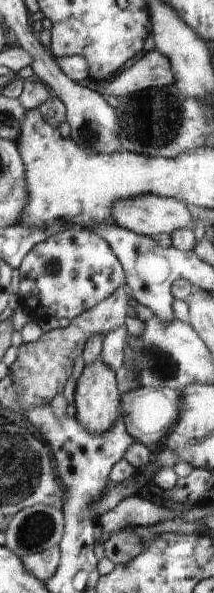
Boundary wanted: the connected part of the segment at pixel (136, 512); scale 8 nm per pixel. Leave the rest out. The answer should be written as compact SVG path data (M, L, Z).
M137 495L126 498L115 510L97 520L100 532L112 535L125 529L132 530L138 526L153 525L166 519L173 520L182 514L185 513L176 513L174 510L164 508L163 505L141 499L141 496Z

